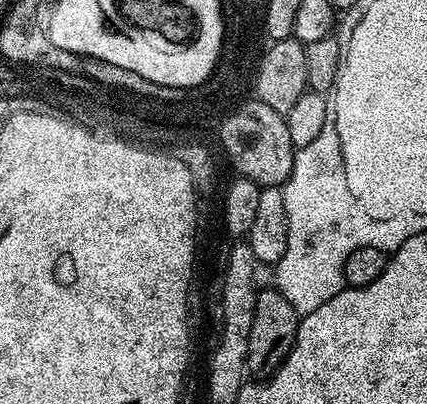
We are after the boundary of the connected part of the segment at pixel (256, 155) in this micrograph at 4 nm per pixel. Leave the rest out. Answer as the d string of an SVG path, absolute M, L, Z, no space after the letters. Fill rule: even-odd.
M262 103L230 119L223 128L223 139L234 155L235 163L242 168L242 178L251 179L264 188L280 186L291 175L297 148L289 141L289 125L281 124L279 117L272 115Z

